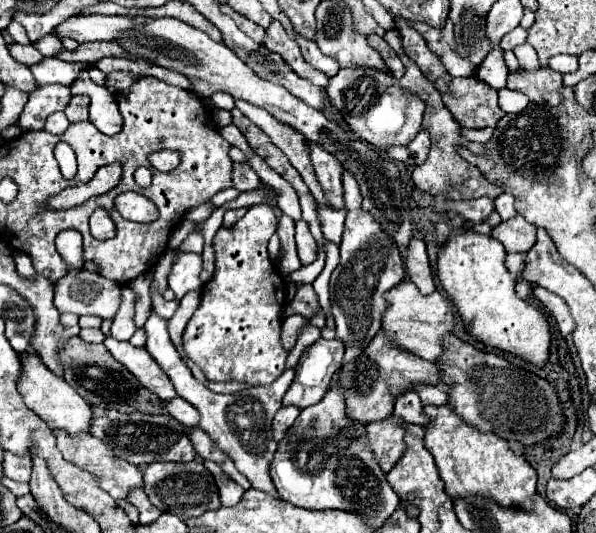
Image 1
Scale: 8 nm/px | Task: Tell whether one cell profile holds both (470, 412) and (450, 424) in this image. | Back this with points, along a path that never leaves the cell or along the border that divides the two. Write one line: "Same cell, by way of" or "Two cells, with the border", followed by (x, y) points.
Two cells, with the border (447, 405), (451, 407), (451, 410), (463, 422), (473, 425), (483, 432), (493, 432), (493, 434), (497, 434), (497, 436), (509, 441)

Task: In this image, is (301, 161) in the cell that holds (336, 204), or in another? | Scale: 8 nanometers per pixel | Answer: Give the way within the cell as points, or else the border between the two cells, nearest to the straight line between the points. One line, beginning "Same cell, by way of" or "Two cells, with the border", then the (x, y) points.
Two cells, with the border (308, 143), (308, 149), (310, 149), (311, 164), (313, 165), (315, 176), (317, 176), (317, 180), (321, 185), (322, 191), (325, 193), (329, 206)

